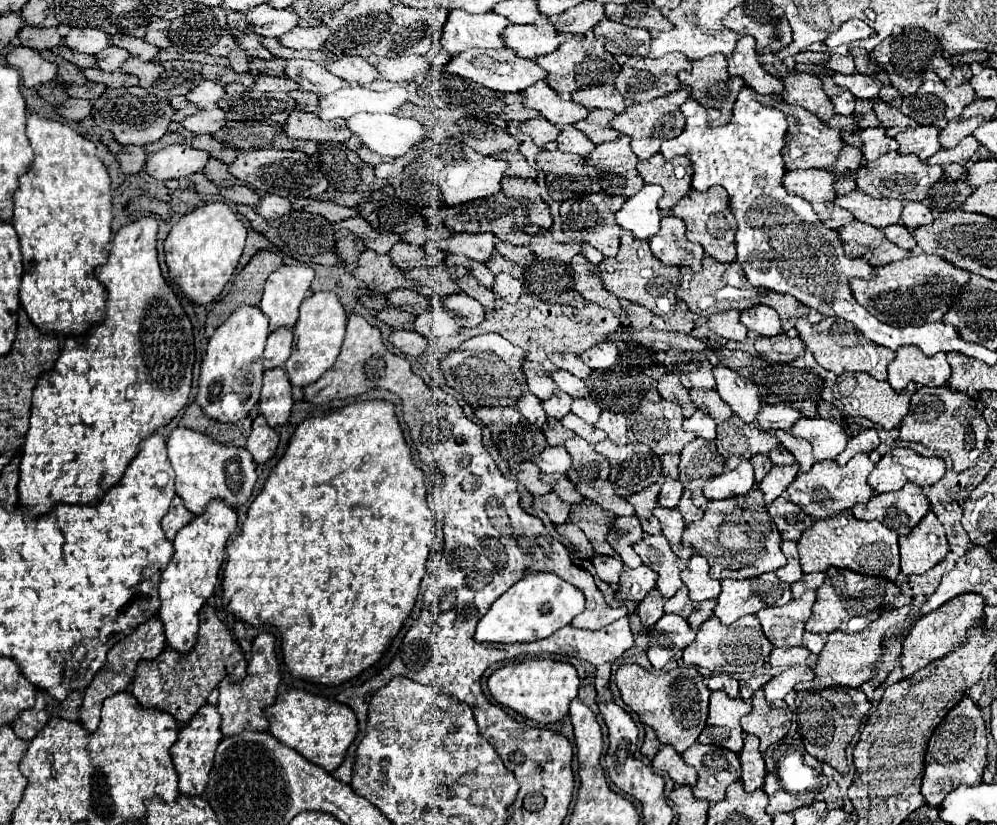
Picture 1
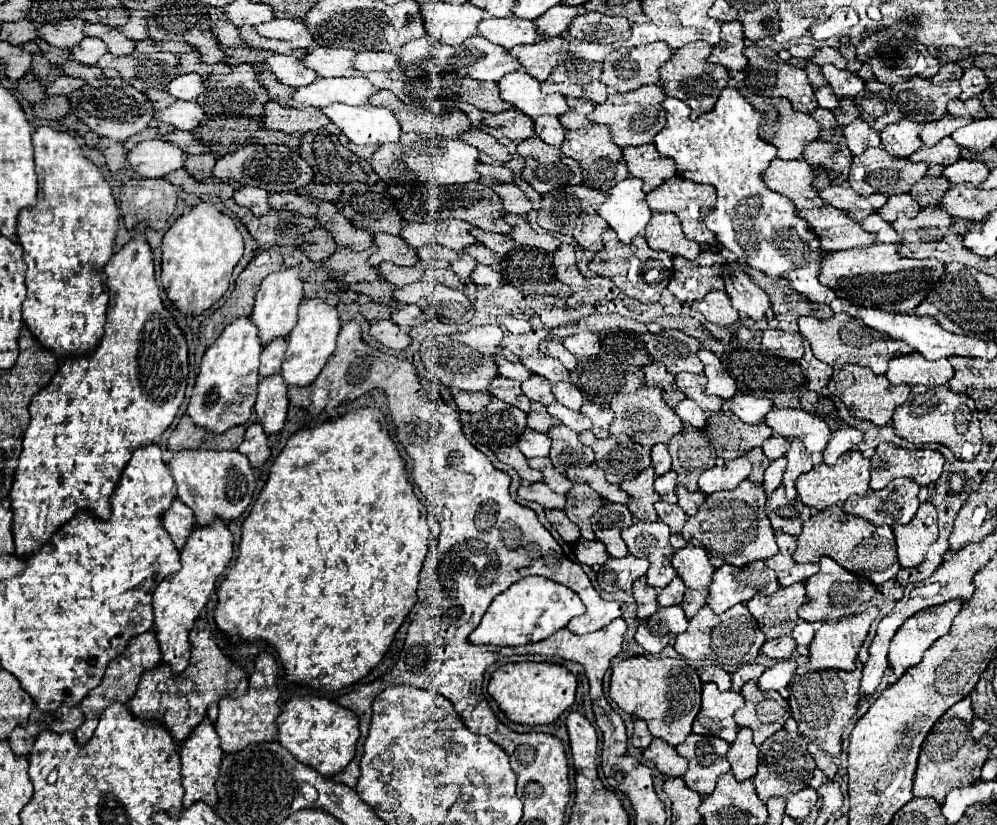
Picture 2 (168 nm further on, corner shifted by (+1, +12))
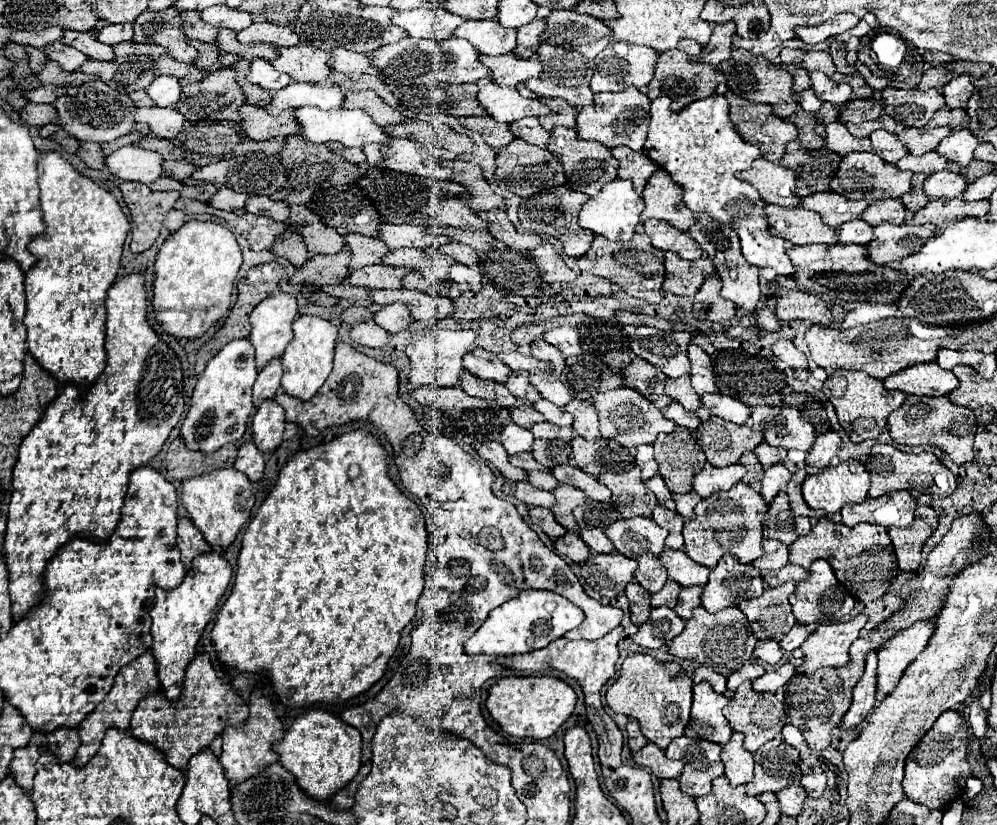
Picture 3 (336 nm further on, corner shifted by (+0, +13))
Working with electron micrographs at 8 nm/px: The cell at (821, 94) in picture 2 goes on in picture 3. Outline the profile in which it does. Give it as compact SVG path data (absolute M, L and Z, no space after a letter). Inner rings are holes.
M811 88L797 94L795 100L801 106L801 110L805 110L805 112L817 112L821 108L821 104L823 104L819 98L815 98L815 92L811 92Z

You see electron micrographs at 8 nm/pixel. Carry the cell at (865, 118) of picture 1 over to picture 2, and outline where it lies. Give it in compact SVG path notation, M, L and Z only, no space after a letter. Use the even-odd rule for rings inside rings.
M842 97L842 99L840 99L840 109L836 109L834 115L836 115L836 119L838 119L840 125L848 125L848 123L852 123L854 119L860 117L860 111L858 111L854 99L850 99L850 97L844 99L844 97Z

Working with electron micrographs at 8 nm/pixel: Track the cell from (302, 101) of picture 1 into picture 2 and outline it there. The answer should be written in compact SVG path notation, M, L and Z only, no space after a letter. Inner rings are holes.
M262 71L260 73L260 77L262 77L262 83L266 85L266 89L270 91L270 97L274 99L274 101L278 101L280 105L288 105L288 99L296 93L296 87L290 87L290 85L284 85L284 83L280 83L270 71Z

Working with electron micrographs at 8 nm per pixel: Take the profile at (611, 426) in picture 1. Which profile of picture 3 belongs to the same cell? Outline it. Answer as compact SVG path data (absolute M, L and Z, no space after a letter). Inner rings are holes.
M571 400L565 410L569 414L573 414L573 430L583 436L583 428L599 428L595 410L591 408L591 404L583 402L583 400Z

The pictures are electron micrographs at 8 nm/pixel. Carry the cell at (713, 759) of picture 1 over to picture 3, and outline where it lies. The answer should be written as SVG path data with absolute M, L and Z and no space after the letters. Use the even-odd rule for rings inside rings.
M685 736L675 738L665 750L667 758L681 760L685 764L679 776L679 784L681 792L691 798L709 794L711 780L723 776L723 764L719 754L721 754L719 744Z

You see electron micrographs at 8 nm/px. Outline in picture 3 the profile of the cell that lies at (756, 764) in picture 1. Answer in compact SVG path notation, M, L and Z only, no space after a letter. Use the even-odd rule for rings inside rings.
M733 732L731 740L721 750L721 762L725 766L725 776L733 786L753 780L753 754L743 748L743 734Z

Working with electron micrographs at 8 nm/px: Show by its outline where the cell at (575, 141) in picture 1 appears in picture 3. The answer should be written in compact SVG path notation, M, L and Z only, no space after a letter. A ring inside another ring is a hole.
M523 118L523 120L517 120L515 124L509 126L511 134L515 134L515 138L521 138L529 144L535 144L535 146L541 146L545 148L547 146L547 140L549 140L549 132L541 128L539 120L537 118Z

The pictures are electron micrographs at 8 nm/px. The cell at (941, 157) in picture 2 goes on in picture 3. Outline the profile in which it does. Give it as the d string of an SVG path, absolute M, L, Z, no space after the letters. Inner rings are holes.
M935 150L923 154L923 156L911 156L907 154L903 160L899 160L895 166L899 170L909 170L909 172L921 172L921 174L935 174L945 170L947 160L943 160L943 156L939 156Z

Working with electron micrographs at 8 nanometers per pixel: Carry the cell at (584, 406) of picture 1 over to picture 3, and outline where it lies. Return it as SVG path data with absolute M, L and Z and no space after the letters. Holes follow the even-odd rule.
M539 372L539 374L531 374L529 376L529 384L541 394L541 398L547 398L549 402L553 402L555 406L567 406L571 400L569 390L565 388L565 384L561 380L557 380L551 372Z

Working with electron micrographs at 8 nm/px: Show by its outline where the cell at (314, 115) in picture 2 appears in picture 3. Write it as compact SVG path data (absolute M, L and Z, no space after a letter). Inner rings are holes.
M243 104L239 108L241 114L241 130L251 140L271 140L275 136L289 136L297 134L299 126L295 124L295 118L291 112L281 112L279 116L271 116L265 108Z

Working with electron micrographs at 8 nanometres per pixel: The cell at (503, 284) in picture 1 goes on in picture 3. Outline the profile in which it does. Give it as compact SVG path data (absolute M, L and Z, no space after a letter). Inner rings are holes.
M455 264L449 268L449 280L457 284L457 288L461 290L461 294L465 290L477 292L483 286L483 276L479 272L479 266L463 266L463 264Z

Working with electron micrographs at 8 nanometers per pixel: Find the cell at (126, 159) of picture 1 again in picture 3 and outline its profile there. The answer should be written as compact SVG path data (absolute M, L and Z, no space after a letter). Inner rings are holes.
M83 142L79 148L77 148L77 156L89 166L89 168L95 168L95 170L101 170L103 168L103 152L101 152L101 146L99 144L93 144L93 142Z

